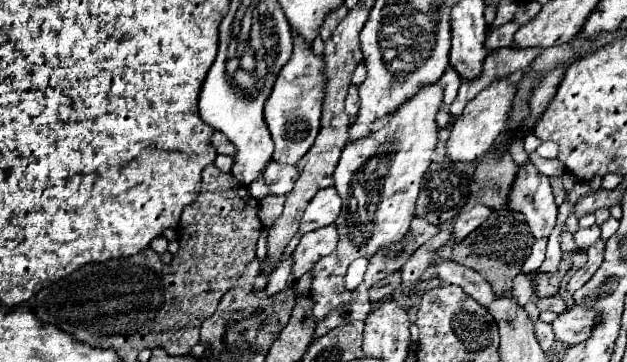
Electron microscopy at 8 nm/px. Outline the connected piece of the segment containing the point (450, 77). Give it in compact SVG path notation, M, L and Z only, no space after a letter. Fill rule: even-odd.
M450 67L450 69L442 75L440 81L444 83L444 103L442 103L442 107L448 109L450 103L452 103L452 101L456 99L456 95L458 95L458 89L460 89L460 77L458 77L458 73Z

